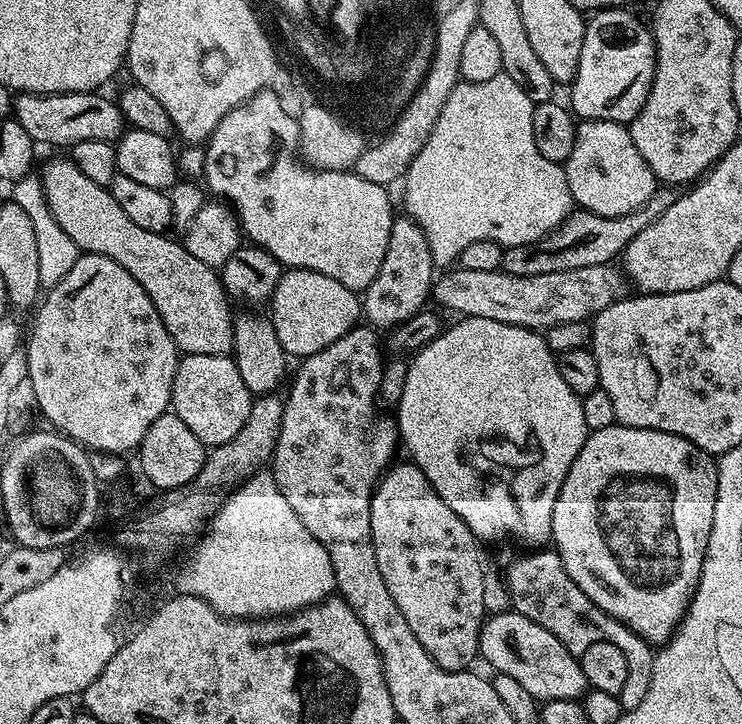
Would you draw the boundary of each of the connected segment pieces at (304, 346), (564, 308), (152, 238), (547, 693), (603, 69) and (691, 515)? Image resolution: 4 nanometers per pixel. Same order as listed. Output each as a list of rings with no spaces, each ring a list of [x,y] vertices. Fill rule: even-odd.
[[[290,268],[281,275],[276,293],[270,301],[270,319],[277,332],[278,342],[289,357],[313,356],[326,346],[338,342],[362,320],[362,300],[342,282],[326,278],[309,268]]]
[[[612,264],[578,266],[578,270],[558,270],[550,274],[519,276],[506,271],[466,270],[456,266],[445,276],[435,277],[431,299],[457,312],[457,317],[494,318],[514,326],[547,330],[558,322],[591,321],[606,306],[625,299],[630,284],[623,271]]]
[[[71,158],[50,161],[44,172],[39,173],[39,178],[50,212],[58,226],[66,230],[70,242],[74,242],[81,253],[105,256],[118,262],[126,274],[134,274],[142,290],[150,294],[150,302],[154,302],[181,353],[226,356],[232,352],[234,309],[217,269],[206,266],[202,258],[190,254],[179,239],[171,240],[171,235],[163,232],[142,230],[142,226],[126,218],[122,206],[114,202],[111,191],[103,184],[90,182]]]
[[[507,611],[496,612],[493,616],[491,613],[485,619],[484,627],[480,630],[479,655],[482,657],[482,660],[484,656],[485,662],[493,668],[491,671],[516,679],[538,702],[553,700],[554,698],[580,700],[589,691],[589,686],[586,674],[582,674],[582,666],[580,665],[577,653],[570,650],[568,645],[558,638],[554,638],[554,634],[550,634],[550,630],[538,626],[538,622],[526,618],[518,611]]]
[[[627,7],[602,8],[587,17],[582,38],[582,58],[578,58],[578,74],[570,85],[570,107],[581,121],[605,120],[627,126],[632,123],[638,110],[642,110],[650,94],[656,69],[656,39],[649,25],[645,21],[643,24],[634,13],[628,11]]]
[[[614,423],[606,430],[589,432],[582,450],[578,450],[578,458],[570,466],[566,478],[562,482],[562,490],[554,502],[554,522],[552,523],[552,540],[555,551],[559,552],[566,574],[577,583],[586,598],[594,602],[606,614],[610,614],[618,622],[622,622],[630,630],[634,630],[653,646],[662,646],[671,639],[671,634],[679,627],[680,619],[688,611],[692,595],[700,584],[702,562],[706,558],[706,546],[710,542],[710,526],[714,526],[714,502],[718,490],[717,461],[709,452],[703,452],[694,442],[682,438],[678,434],[670,434],[662,430],[649,428],[631,428],[625,424]]]

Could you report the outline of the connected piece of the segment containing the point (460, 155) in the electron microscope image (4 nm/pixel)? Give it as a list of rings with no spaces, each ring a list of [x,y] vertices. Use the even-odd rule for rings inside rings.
[[[503,74],[487,82],[461,82],[450,98],[446,98],[446,106],[442,106],[442,114],[438,114],[438,122],[434,122],[434,130],[430,138],[426,138],[426,146],[418,150],[402,177],[407,215],[416,220],[426,234],[433,265],[459,261],[462,250],[474,242],[490,240],[504,248],[513,248],[541,240],[573,211],[563,167],[538,150],[534,138],[535,109],[536,104],[526,90],[522,90],[514,78]]]

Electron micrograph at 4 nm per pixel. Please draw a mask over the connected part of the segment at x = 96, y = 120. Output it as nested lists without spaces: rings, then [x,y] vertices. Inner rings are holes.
[[[21,92],[14,100],[14,118],[30,134],[30,138],[37,145],[53,144],[56,148],[67,149],[78,142],[106,142],[112,144],[120,139],[126,131],[124,115],[120,113],[119,103],[115,99],[107,100],[95,92],[54,92],[45,94],[43,92]]]

